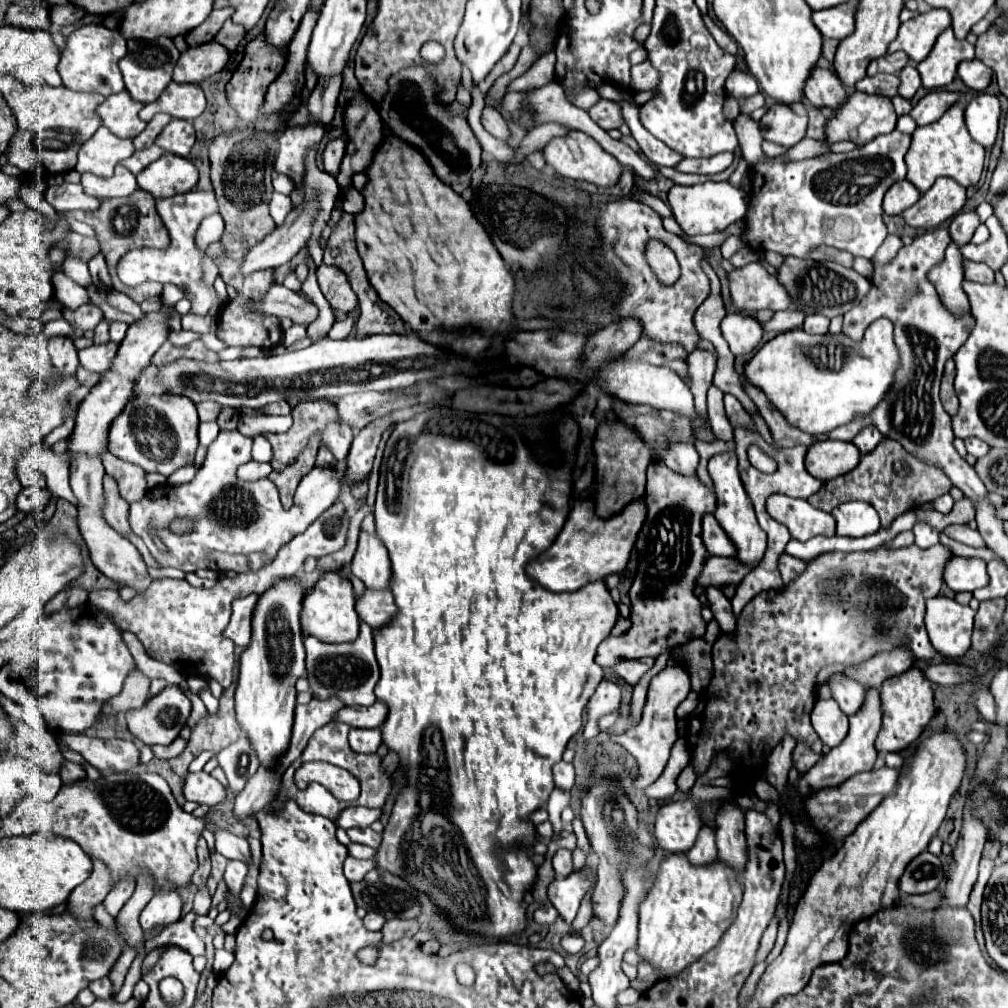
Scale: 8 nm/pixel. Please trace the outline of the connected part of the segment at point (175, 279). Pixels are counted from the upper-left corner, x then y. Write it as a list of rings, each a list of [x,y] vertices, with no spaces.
[[[189,191],[183,195],[175,195],[175,197],[167,197],[167,199],[157,199],[157,211],[167,227],[167,231],[171,233],[171,245],[163,251],[157,249],[133,249],[127,255],[121,257],[119,265],[117,265],[117,273],[119,279],[125,285],[139,285],[143,281],[159,281],[159,283],[175,283],[179,287],[185,289],[185,297],[191,301],[191,313],[193,315],[207,315],[207,309],[217,303],[217,293],[215,291],[207,291],[201,285],[201,257],[199,251],[195,247],[195,231],[199,227],[199,223],[203,221],[203,217],[217,213],[217,199],[213,193],[207,191]]]

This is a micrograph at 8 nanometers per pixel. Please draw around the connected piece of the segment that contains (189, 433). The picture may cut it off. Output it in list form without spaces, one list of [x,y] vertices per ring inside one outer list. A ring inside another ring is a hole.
[[[159,395],[159,397],[133,397],[123,415],[113,421],[109,431],[109,451],[129,463],[143,467],[147,473],[161,473],[169,477],[173,471],[193,465],[199,447],[199,417],[191,399]]]

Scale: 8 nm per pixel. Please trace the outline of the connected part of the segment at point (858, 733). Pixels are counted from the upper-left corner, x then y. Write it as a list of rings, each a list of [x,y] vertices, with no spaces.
[[[867,689],[867,699],[861,711],[857,711],[855,715],[849,717],[849,733],[847,737],[841,741],[841,745],[833,747],[815,767],[811,767],[797,783],[797,795],[799,797],[807,797],[811,795],[811,791],[823,789],[823,787],[835,787],[843,781],[847,781],[849,777],[863,773],[863,771],[871,771],[877,759],[877,751],[875,751],[875,737],[879,733],[881,727],[881,705],[879,705],[879,691],[877,689]]]

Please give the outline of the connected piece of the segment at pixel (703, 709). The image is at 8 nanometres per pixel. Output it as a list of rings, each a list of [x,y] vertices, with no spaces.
[[[941,543],[929,549],[909,545],[899,549],[879,547],[855,553],[831,551],[811,559],[807,569],[785,585],[783,591],[763,591],[755,595],[741,611],[737,631],[733,635],[721,635],[715,641],[715,671],[711,683],[701,693],[697,709],[687,719],[691,767],[695,775],[705,775],[719,753],[727,753],[733,761],[741,761],[745,749],[749,749],[749,753],[761,753],[763,749],[763,755],[767,757],[787,733],[797,741],[813,745],[819,737],[811,727],[809,715],[817,701],[817,673],[827,665],[857,665],[877,653],[893,651],[905,643],[917,661],[931,663],[939,653],[925,631],[925,599],[939,595],[943,585],[943,567],[951,557],[953,553]]]

